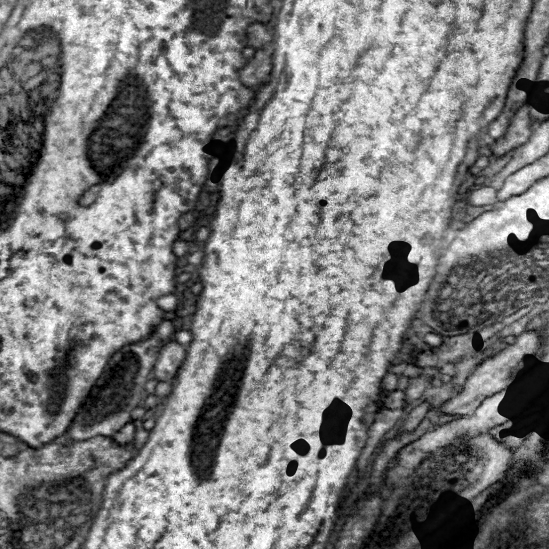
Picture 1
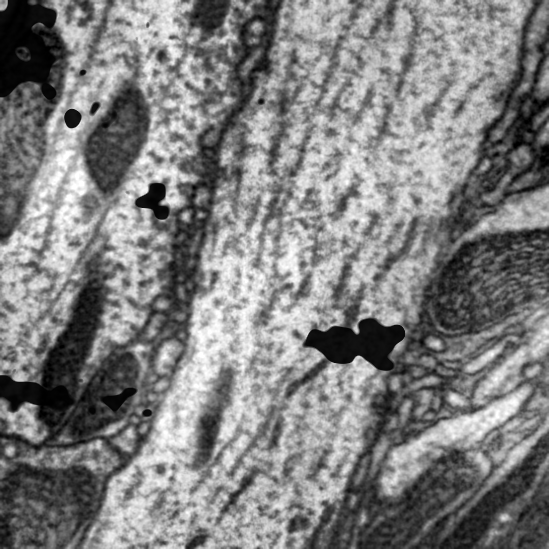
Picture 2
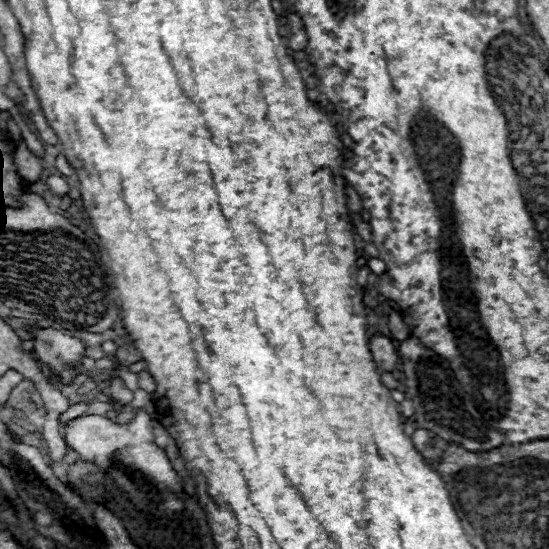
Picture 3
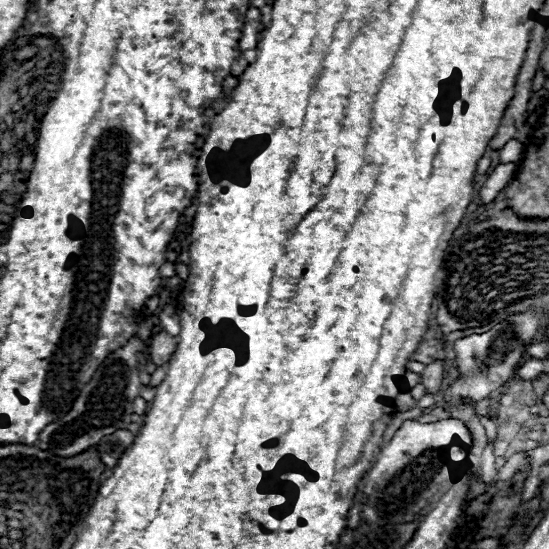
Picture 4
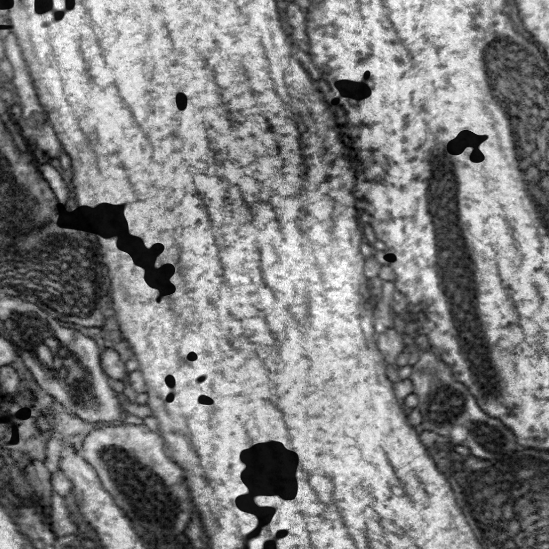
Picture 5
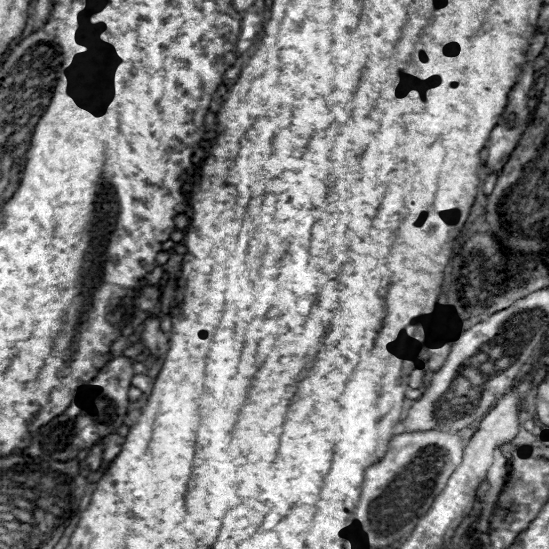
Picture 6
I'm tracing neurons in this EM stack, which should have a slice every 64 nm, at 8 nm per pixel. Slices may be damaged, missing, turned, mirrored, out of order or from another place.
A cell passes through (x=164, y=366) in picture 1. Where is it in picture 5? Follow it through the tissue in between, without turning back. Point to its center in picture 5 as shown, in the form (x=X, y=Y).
(x=389, y=343)

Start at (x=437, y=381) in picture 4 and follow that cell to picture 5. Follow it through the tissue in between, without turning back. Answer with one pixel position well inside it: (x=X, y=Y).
(x=114, y=369)

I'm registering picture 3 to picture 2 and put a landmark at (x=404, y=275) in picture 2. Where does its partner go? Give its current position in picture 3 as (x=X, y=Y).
(x=144, y=275)

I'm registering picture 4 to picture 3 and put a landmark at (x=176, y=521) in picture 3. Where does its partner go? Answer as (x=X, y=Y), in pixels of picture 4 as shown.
(x=372, y=521)

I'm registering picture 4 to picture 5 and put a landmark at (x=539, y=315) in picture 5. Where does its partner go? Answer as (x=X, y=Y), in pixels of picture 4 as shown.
(x=9, y=315)

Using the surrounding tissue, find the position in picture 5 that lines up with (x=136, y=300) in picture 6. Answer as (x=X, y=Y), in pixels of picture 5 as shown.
(x=412, y=300)

